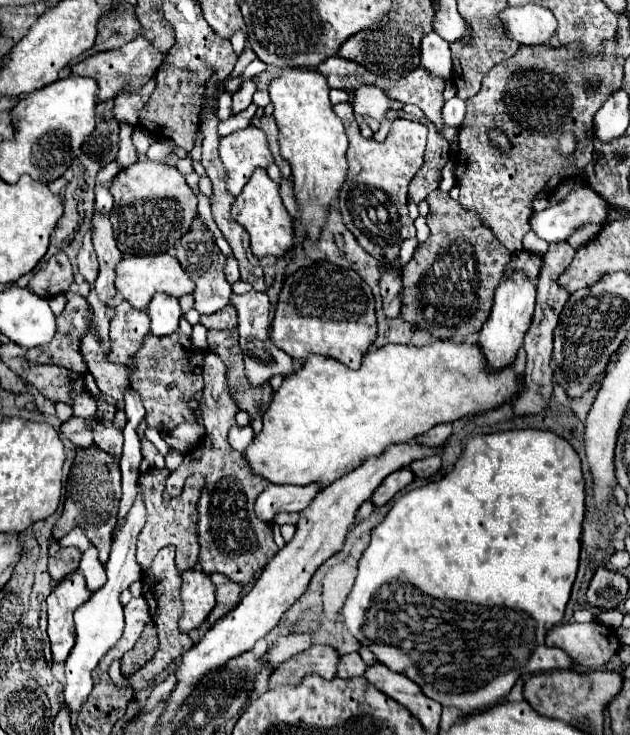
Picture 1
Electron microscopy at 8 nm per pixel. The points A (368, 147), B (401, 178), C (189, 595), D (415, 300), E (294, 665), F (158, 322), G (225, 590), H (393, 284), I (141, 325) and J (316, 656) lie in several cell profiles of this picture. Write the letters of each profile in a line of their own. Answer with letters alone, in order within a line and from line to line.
A B
C
D
E J
F
G
H
I

